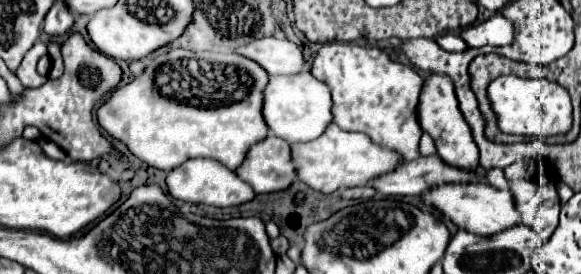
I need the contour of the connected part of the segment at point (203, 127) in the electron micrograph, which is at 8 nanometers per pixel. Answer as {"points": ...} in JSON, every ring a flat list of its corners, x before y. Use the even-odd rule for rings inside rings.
{"points":[[240,54,228,56,228,64,244,70,254,82,248,96,232,106,194,108,188,104,180,104,174,98,164,98,158,90,154,90,154,68,146,66,142,74,134,76,128,84,120,84,98,106,98,124,114,140,126,144,126,148,136,158,152,168,168,172,170,168,176,168,190,158,212,158,234,170,242,164,246,150,252,144,264,140,268,134,266,122,262,120,262,90,268,82,268,76,256,62]]}

